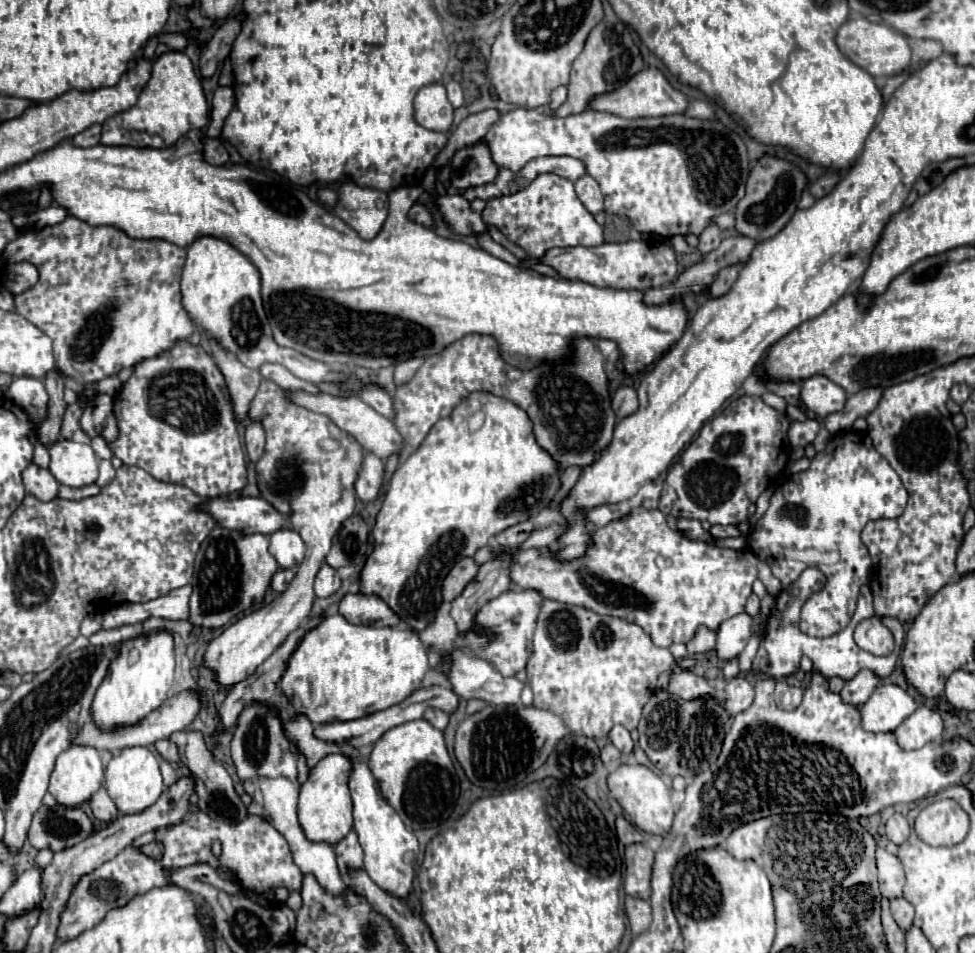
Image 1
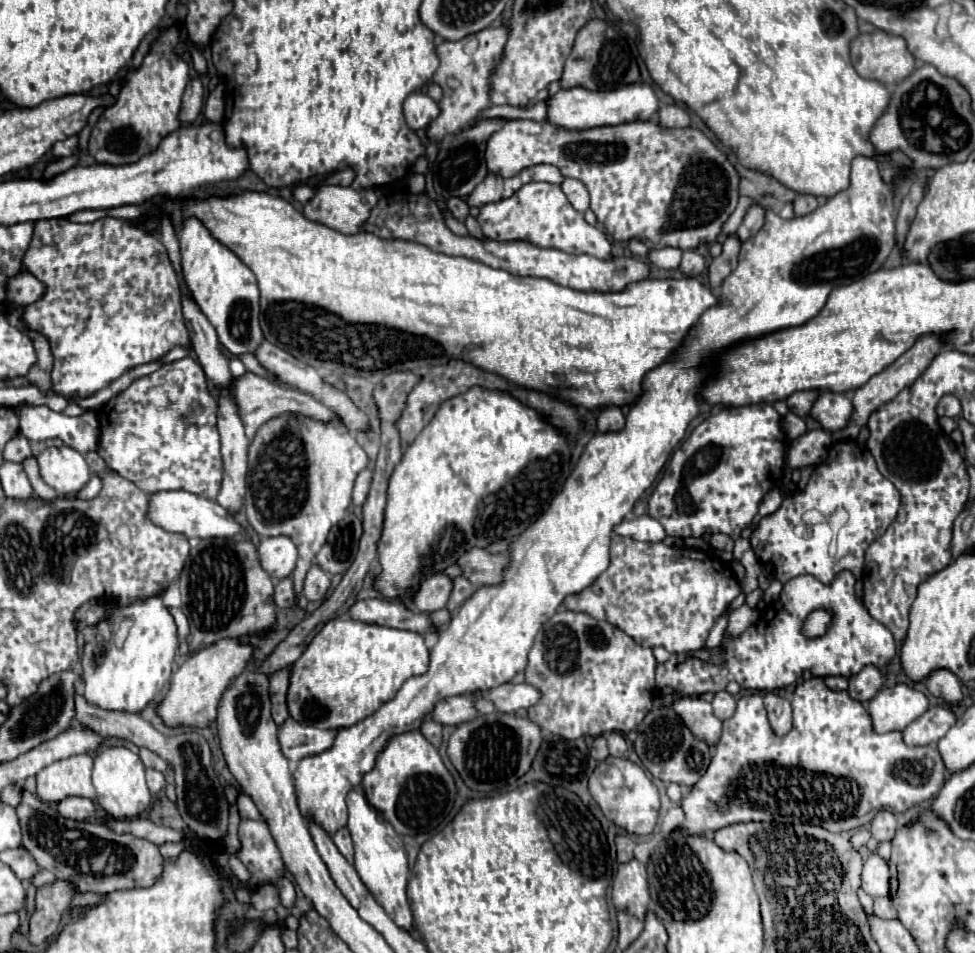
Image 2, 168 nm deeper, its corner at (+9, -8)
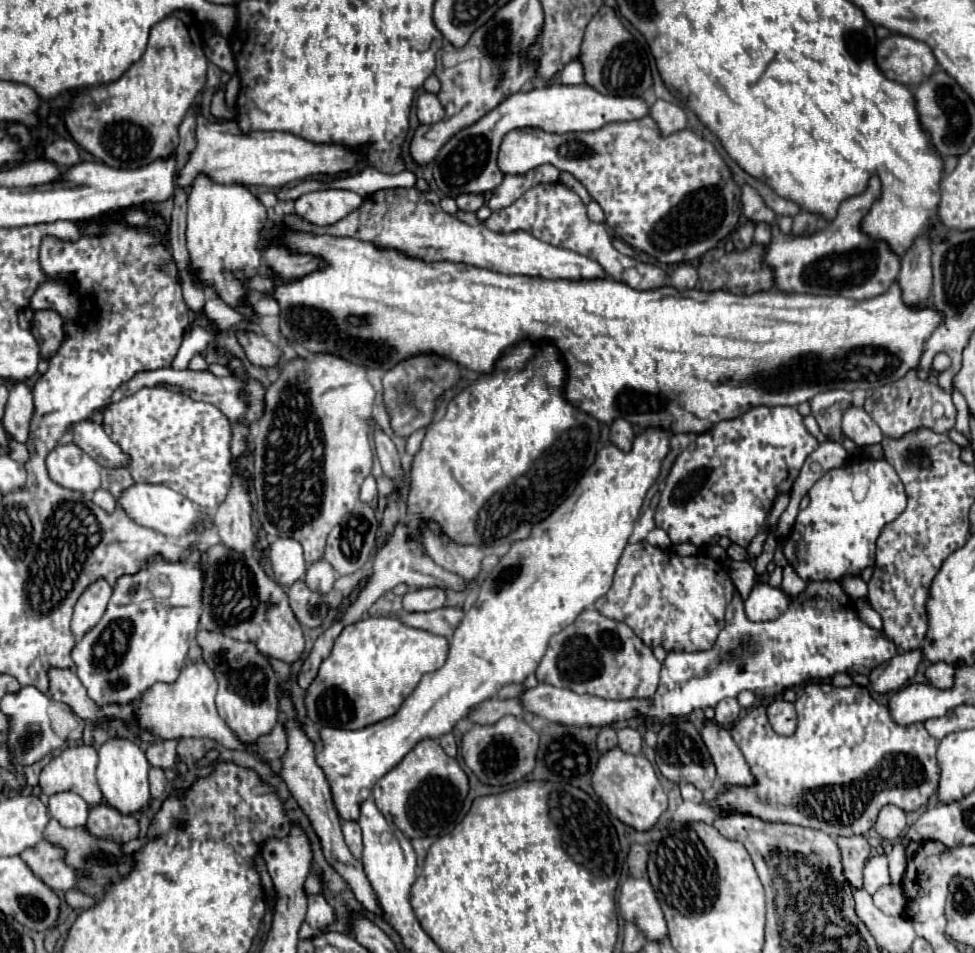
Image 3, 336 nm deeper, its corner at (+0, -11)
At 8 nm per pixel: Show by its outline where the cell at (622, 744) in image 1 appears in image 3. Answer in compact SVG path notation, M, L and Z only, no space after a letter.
M625 727L625 729L619 729L617 731L619 735L619 749L625 751L625 753L639 753L641 751L641 743L643 743L643 737L637 729L631 729L631 727Z

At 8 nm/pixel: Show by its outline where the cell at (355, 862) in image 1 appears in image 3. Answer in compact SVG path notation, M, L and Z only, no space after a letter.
M345 821L343 823L343 835L345 835L345 843L347 843L349 851L353 853L353 857L361 859L363 845L361 845L361 829L359 829L357 821Z

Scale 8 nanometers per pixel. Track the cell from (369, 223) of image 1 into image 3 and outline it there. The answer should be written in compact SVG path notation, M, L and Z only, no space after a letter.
M327 189L301 195L295 201L295 211L303 221L311 225L329 227L345 219L349 213L357 211L363 203L365 199L353 191Z

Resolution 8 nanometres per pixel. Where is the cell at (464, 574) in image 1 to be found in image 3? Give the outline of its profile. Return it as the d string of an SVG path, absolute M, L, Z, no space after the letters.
M429 587L429 589L415 589L403 597L405 611L433 611L441 609L447 603L447 595L443 589Z

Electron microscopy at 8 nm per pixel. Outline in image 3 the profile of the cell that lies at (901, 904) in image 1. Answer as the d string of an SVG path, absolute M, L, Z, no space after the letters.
M885 885L883 889L879 889L873 895L873 903L885 913L885 915L893 915L899 917L905 909L905 897L903 897L903 889L901 885Z

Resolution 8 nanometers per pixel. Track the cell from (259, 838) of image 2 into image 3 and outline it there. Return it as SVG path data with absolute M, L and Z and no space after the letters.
M309 895L309 907L307 907L307 917L305 921L313 929L325 929L329 923L335 921L331 907L321 895Z

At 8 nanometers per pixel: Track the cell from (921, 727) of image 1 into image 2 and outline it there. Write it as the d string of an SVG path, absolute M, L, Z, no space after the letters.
M932 706L920 718L916 718L904 730L904 742L908 746L936 744L954 726L956 714L946 706Z

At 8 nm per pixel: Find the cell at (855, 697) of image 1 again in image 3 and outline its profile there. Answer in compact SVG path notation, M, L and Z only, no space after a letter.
M921 651L895 655L891 661L875 667L869 673L871 689L875 693L889 693L889 691L901 689L905 681L909 681L915 675L919 661L921 661Z

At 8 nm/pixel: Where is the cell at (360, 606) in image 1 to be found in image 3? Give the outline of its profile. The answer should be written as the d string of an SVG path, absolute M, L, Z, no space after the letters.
M443 607L443 609L435 609L435 611L427 611L427 613L403 613L399 619L409 627L423 629L423 631L451 639L453 631L457 629L459 621L463 619L463 609Z

